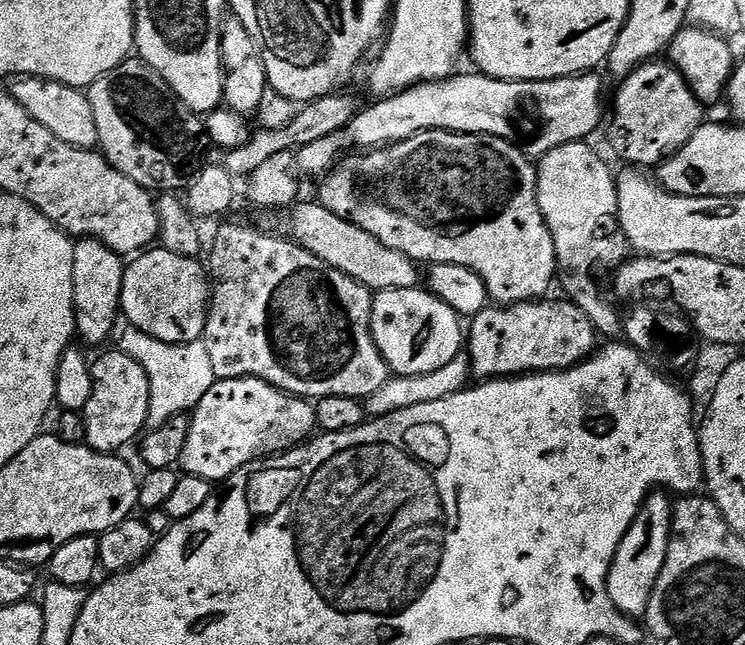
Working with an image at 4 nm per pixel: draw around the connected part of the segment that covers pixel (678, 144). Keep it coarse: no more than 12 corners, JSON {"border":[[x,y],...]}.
{"border":[[671,63],[623,77],[612,148],[658,166],[686,146],[705,105]]}

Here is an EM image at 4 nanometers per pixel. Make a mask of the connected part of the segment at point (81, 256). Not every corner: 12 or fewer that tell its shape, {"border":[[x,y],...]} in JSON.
{"border":[[74,243],[76,336],[104,344],[121,315],[125,257]]}

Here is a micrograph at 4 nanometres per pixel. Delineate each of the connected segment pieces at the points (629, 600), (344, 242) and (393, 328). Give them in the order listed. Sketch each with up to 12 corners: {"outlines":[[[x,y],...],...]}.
{"outlines":[[[649,492],[608,571],[610,602],[647,613],[673,501]],[[318,202],[291,239],[376,294],[415,289],[417,261]],[[431,292],[372,305],[376,348],[398,376],[454,362],[455,310]]]}

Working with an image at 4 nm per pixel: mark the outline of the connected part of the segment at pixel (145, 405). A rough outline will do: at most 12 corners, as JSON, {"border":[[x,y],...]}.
{"border":[[118,348],[92,363],[84,442],[108,455],[141,435],[149,378]]}

